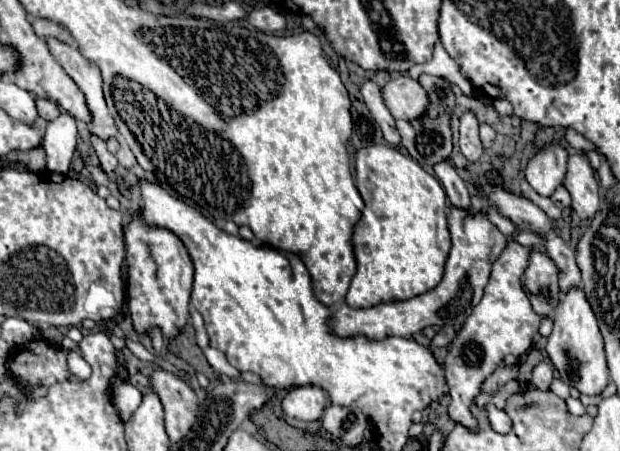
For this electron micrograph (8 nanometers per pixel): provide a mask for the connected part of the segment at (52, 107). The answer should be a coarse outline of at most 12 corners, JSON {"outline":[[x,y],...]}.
{"outline":[[37,98],[37,112],[45,120],[61,114],[57,104]]}

